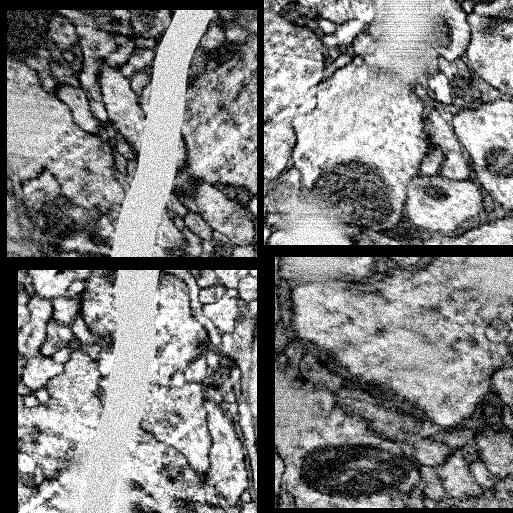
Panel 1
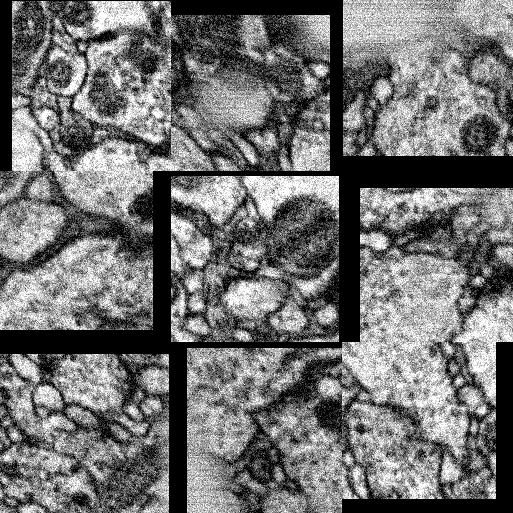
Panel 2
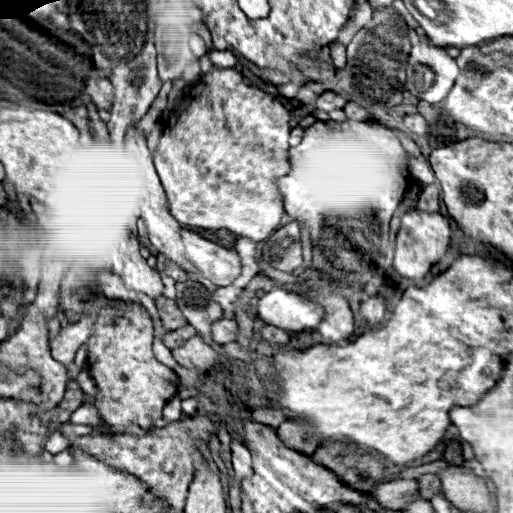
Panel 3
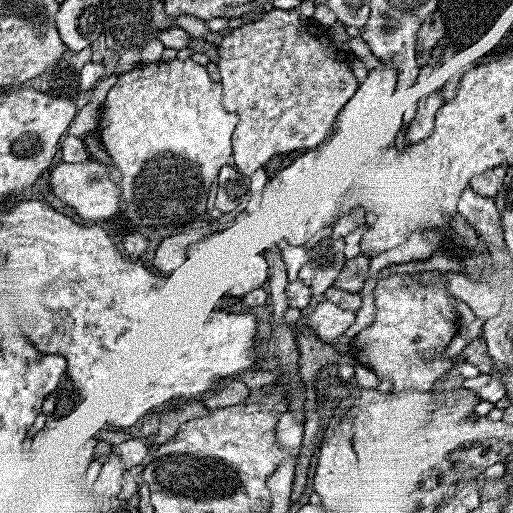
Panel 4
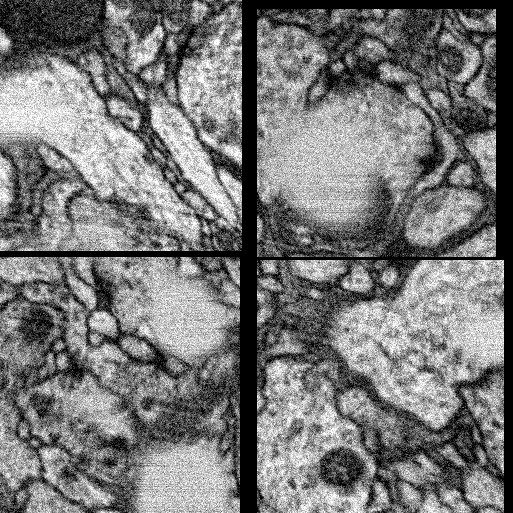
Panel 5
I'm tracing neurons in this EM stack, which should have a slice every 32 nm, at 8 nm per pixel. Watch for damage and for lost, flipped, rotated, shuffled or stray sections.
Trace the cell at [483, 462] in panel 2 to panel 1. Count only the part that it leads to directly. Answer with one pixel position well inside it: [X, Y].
[206, 277]

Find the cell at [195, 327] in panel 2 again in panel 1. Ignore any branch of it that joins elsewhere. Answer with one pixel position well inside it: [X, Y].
[249, 289]

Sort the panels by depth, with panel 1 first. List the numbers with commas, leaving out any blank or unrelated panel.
1, 4, 3, 5, 2

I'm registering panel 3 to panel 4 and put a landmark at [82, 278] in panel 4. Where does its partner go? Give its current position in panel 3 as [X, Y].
[427, 341]

